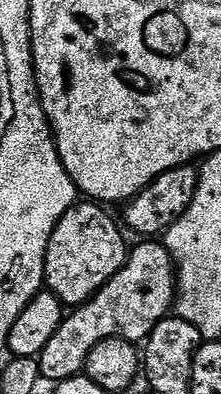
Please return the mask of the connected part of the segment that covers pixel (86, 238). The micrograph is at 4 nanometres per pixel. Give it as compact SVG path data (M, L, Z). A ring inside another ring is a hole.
M81 200L70 205L69 211L57 221L49 237L45 253L44 285L66 307L76 308L95 296L127 257L127 245L121 235L122 227L108 214L104 205L92 200ZM78 205L78 206L77 206ZM121 229L121 230L120 230Z

